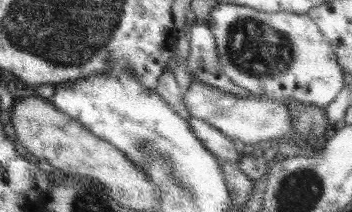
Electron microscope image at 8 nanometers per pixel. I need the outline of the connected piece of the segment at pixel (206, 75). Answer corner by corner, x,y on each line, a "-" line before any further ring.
197,21
189,30
189,56
187,69
191,71
192,81
201,82
221,91
233,93
237,98
249,98
251,93
236,86
231,79
221,73
218,65
216,44
213,33
203,21

